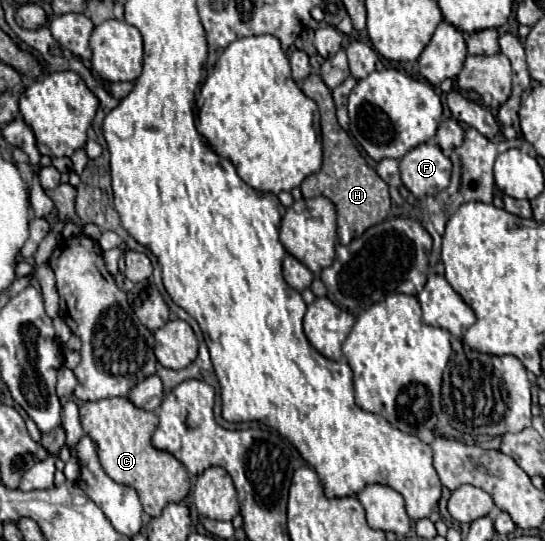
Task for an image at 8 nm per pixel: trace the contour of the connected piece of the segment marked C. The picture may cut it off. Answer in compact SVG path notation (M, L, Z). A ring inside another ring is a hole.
M105 398L95 402L83 402L81 408L83 432L97 444L99 462L103 470L119 484L133 486L139 494L141 506L149 516L161 516L161 510L169 502L181 502L191 488L185 466L169 452L153 448L151 436L159 418L153 412L137 408L129 398Z

